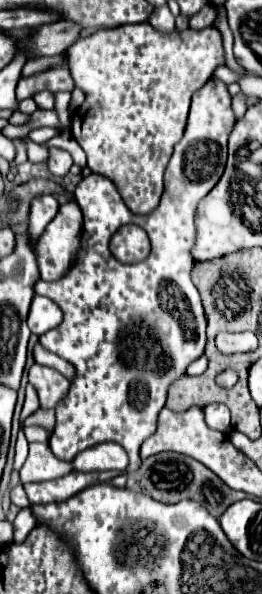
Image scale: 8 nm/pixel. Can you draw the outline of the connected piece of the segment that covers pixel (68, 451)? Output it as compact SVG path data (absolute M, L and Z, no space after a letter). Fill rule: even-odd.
M212 78L208 80L196 94L190 106L188 124L182 140L174 146L172 158L166 166L164 176L164 194L158 208L148 216L132 214L113 182L102 174L90 174L82 178L76 186L76 202L84 214L84 230L82 230L82 248L78 252L76 264L58 282L36 282L36 294L54 300L62 312L64 320L58 328L40 336L40 344L68 360L76 366L76 378L68 390L68 394L56 406L56 428L50 436L50 450L58 460L72 462L82 450L92 448L102 442L118 442L130 458L126 474L136 472L142 464L140 446L146 438L156 432L158 414L166 404L168 388L174 380L186 374L186 368L204 354L206 346L206 316L202 308L200 294L190 280L190 272L196 264L192 258L192 248L196 244L196 208L198 202L218 184L224 166L226 166L226 144L228 134L232 132L236 118L230 108L232 96L226 90L226 84ZM122 224L138 224L146 230L152 242L152 252L144 262L138 264L122 264L108 250L108 242L112 234Z

